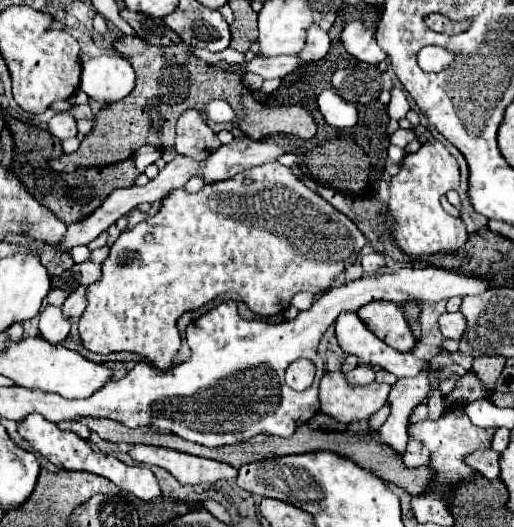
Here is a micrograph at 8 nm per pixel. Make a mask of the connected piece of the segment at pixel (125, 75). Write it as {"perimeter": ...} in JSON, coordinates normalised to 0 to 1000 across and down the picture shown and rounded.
{"perimeter":[[[193,104],[161,116],[154,169],[193,195],[216,199],[247,184],[263,165],[263,135],[235,104]]]}

